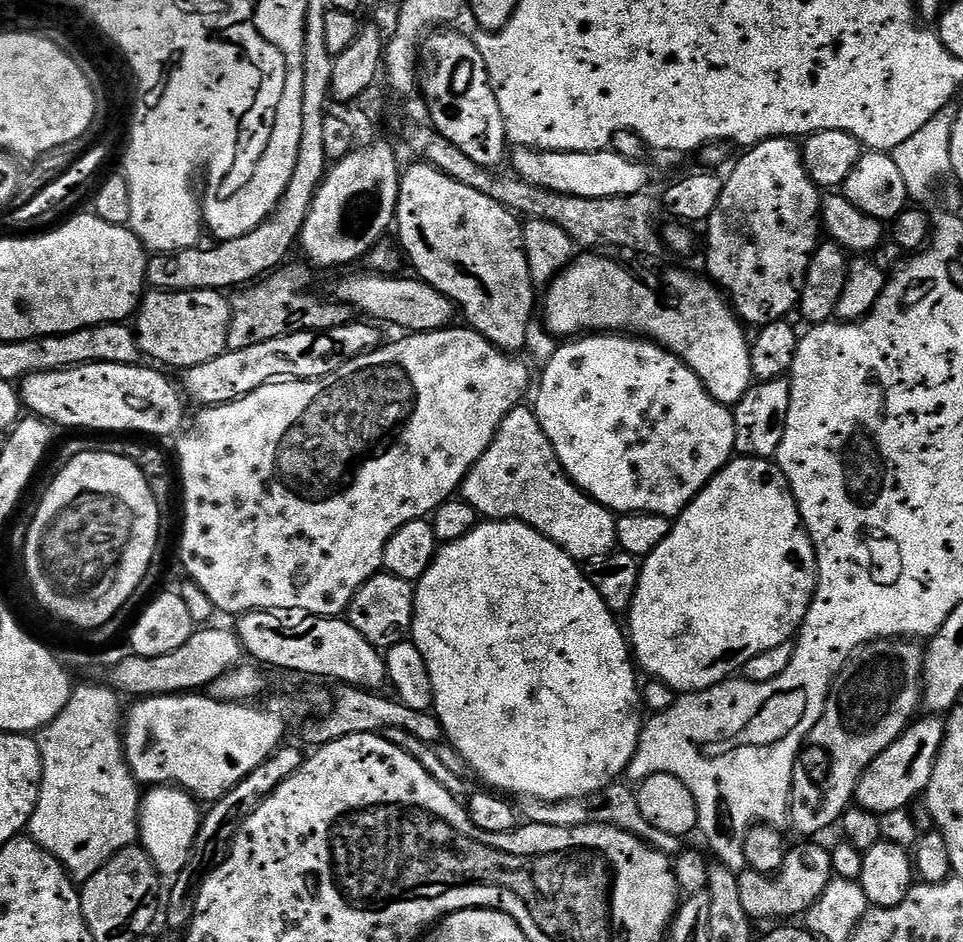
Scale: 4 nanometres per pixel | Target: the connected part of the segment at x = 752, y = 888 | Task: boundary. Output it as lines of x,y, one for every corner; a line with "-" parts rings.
800,842
785,853
783,864
779,871
771,876
760,872
745,870
738,874
738,894
741,897
742,908
749,919
768,920
776,916
788,918
798,914
803,915
816,904
824,891
829,889
833,870
831,851
818,842

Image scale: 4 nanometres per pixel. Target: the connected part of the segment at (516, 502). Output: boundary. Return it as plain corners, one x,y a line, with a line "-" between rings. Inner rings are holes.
521,406
506,414
486,454
468,471
462,498
488,520
521,520
529,524
577,562
607,556
617,547
617,517
612,509
604,508
577,488
564,473
531,407

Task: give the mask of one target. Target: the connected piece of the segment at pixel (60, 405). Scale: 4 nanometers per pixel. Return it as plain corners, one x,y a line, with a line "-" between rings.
139,363
79,364
76,368
57,372
35,372
19,381
20,402
31,415
53,426
61,424
64,428
89,428
92,432
141,432
144,436
175,437
185,427
185,397
173,381
172,385
163,376
163,371
140,367

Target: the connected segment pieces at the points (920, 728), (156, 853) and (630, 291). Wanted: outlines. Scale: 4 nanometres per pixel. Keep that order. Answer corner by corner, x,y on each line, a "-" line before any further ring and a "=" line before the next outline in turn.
928,718
932,720
917,719
911,726
905,728
901,736
893,742
862,774
862,778
856,784
855,803
867,812
874,812
877,816
887,817
887,812
900,812
916,795
923,793
930,782
930,774
934,770
934,762
938,758
938,750
944,741
945,721
940,718
=
152,786
143,793
140,802
140,830
138,833
139,843
152,859
152,865
164,878
175,878
188,864
192,857
192,848
196,845
200,821
202,819
202,808
196,797
191,796
182,788
175,786
=
604,254
580,255
547,285
542,323
553,336
576,338
581,334
635,334
659,344
677,356
718,402
735,406
747,394
754,383
750,366
750,340
747,335
744,337
745,325
738,319
725,293
711,279
703,275
691,276
688,272
668,272
664,276
668,293
659,296
654,289
635,280
622,265
607,260

